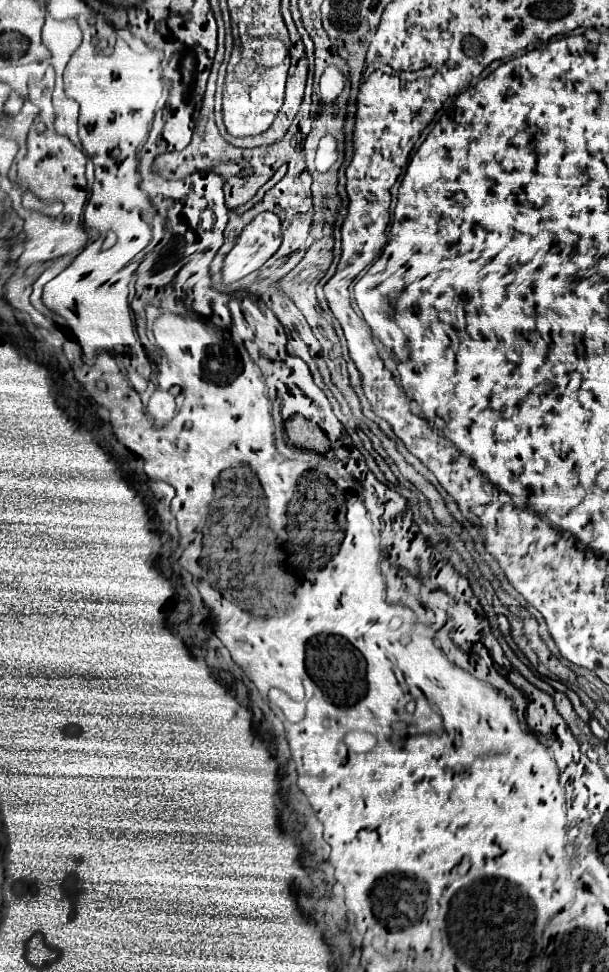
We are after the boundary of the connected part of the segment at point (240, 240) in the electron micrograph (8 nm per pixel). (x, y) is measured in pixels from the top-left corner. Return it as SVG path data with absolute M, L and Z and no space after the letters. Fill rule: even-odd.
M272 212L258 214L236 238L234 248L224 258L224 284L236 282L258 270L280 246L280 218Z

